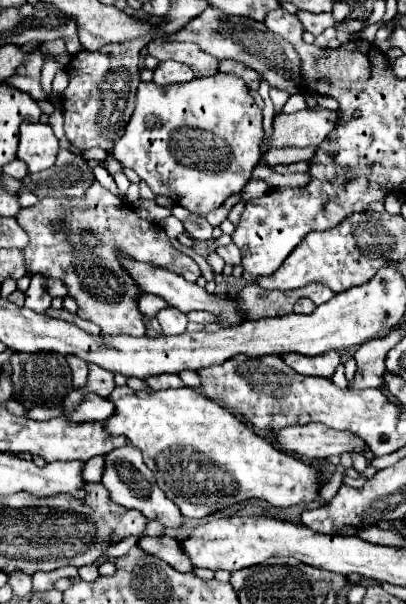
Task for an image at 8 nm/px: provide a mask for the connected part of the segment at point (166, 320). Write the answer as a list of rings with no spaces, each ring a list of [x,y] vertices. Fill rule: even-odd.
[[[173,306],[159,310],[157,320],[163,328],[163,334],[183,334],[185,328],[187,328],[187,316]]]

